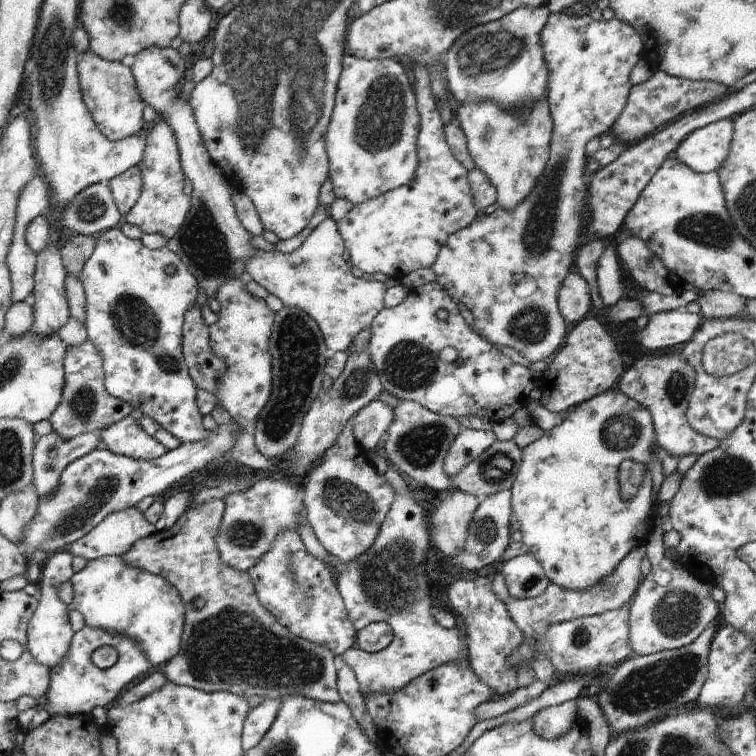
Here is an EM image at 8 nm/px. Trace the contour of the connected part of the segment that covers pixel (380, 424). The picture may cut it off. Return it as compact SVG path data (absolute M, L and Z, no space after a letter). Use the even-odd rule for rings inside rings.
M376 400L362 408L349 422L352 422L352 434L356 444L364 451L370 451L381 442L381 437L394 422L394 410Z

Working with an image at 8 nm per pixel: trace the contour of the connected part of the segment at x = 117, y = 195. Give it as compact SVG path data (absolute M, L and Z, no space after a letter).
M131 168L106 182L118 212L124 217L138 201L142 192L142 176L140 170Z

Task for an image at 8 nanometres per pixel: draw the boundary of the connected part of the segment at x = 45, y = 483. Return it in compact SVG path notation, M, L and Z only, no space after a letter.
M55 431L40 433L32 456L32 488L38 498L52 496L67 466L101 448L102 444L98 431L81 434L72 440L64 440Z

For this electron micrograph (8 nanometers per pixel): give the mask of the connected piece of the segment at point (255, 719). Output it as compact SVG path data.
M266 699L256 708L252 708L246 718L242 732L242 748L250 750L264 738L264 734L276 720L281 699Z

